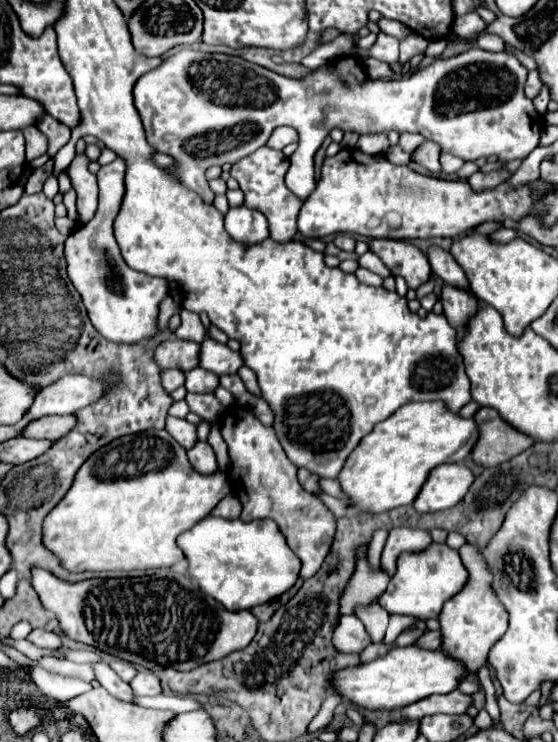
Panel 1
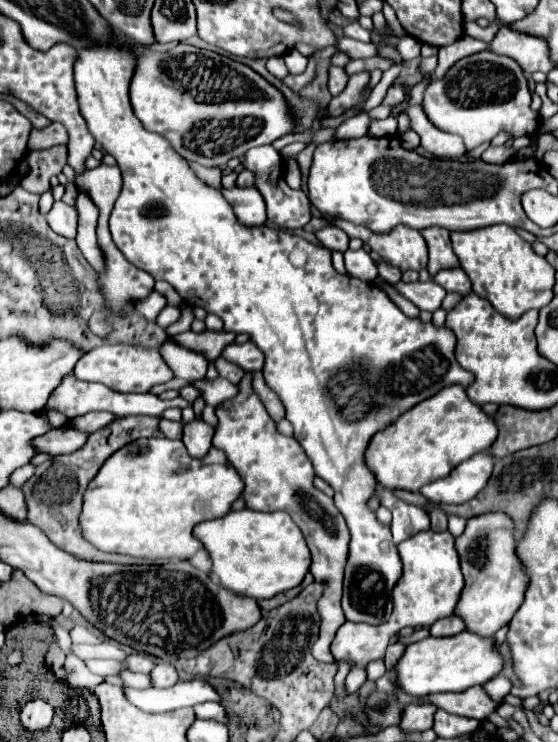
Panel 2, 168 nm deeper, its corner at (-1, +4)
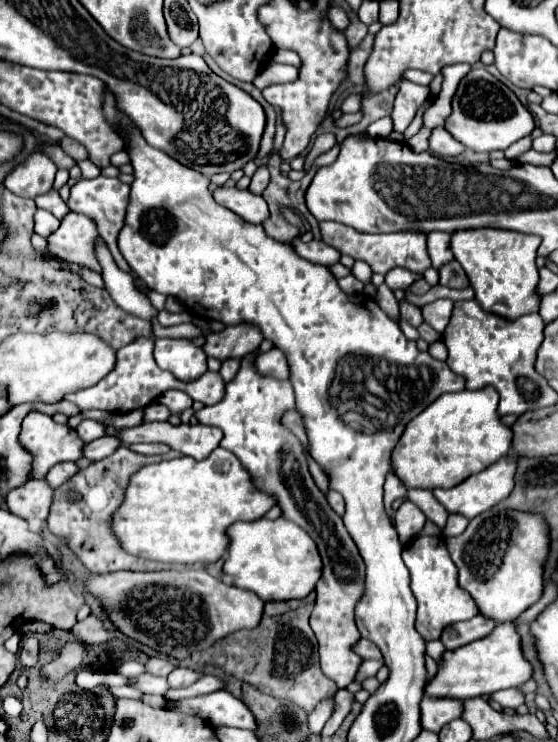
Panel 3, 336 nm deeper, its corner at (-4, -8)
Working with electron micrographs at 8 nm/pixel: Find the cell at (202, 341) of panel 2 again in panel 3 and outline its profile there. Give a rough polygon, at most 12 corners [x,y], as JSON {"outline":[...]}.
{"outline":[[255,324],[209,334],[203,350],[223,362],[257,350],[263,334]]}

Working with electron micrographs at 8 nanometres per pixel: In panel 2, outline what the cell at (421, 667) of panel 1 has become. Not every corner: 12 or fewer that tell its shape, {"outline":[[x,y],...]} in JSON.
{"outline":[[494,638],[408,644],[394,664],[410,696],[460,692],[502,670]]}

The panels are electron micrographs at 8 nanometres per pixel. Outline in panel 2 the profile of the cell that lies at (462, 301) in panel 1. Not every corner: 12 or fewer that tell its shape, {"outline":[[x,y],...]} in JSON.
{"outline":[[462,268],[442,270],[434,278],[446,292],[468,296],[470,280]]}

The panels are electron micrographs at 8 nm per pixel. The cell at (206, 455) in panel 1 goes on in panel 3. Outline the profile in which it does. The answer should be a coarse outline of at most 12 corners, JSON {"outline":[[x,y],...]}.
{"outline":[[149,422],[121,428],[127,446],[159,442],[195,460],[219,446],[223,432],[203,424]]}

